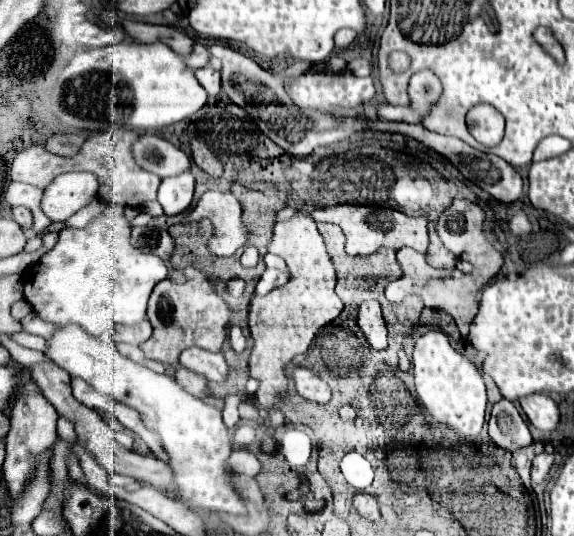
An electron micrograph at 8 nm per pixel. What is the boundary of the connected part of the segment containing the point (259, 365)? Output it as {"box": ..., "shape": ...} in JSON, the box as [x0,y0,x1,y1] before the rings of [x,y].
{"box":[248,215,344,429],"shape":[[[296,215],[290,221],[276,223],[267,249],[270,253],[272,249],[282,249],[280,255],[291,272],[291,278],[284,287],[278,287],[268,295],[254,297],[250,301],[248,325],[254,339],[254,349],[250,355],[250,375],[260,383],[256,391],[258,405],[268,409],[270,427],[278,429],[280,425],[284,425],[284,417],[280,411],[274,411],[274,399],[288,387],[288,379],[284,377],[286,363],[304,353],[318,331],[342,313],[344,305],[335,292],[336,273],[332,261],[324,249],[322,235],[318,233],[316,223],[310,215]]]}

